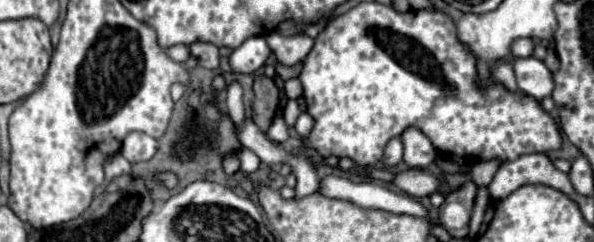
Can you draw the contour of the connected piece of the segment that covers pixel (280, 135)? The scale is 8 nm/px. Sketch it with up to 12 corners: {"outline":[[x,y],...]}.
{"outline":[[275,117],[267,137],[281,143],[289,137],[283,117]]}

